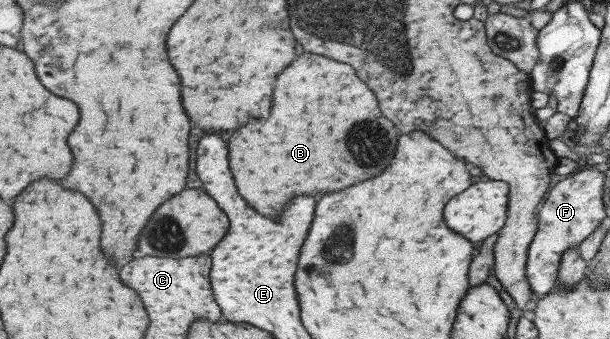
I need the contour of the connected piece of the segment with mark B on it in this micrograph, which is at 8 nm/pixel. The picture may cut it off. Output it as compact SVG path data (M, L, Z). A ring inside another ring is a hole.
M301 53L295 57L291 67L283 69L279 83L275 83L275 103L271 103L271 115L265 119L251 119L251 123L237 129L231 137L231 169L235 171L237 187L243 199L247 199L255 211L263 211L263 215L273 219L281 213L283 203L291 197L339 191L351 183L371 179L371 175L383 171L387 159L391 159L395 143L397 129L381 117L373 93L357 79L349 65L331 61L327 57ZM355 123L357 145L351 145Z

